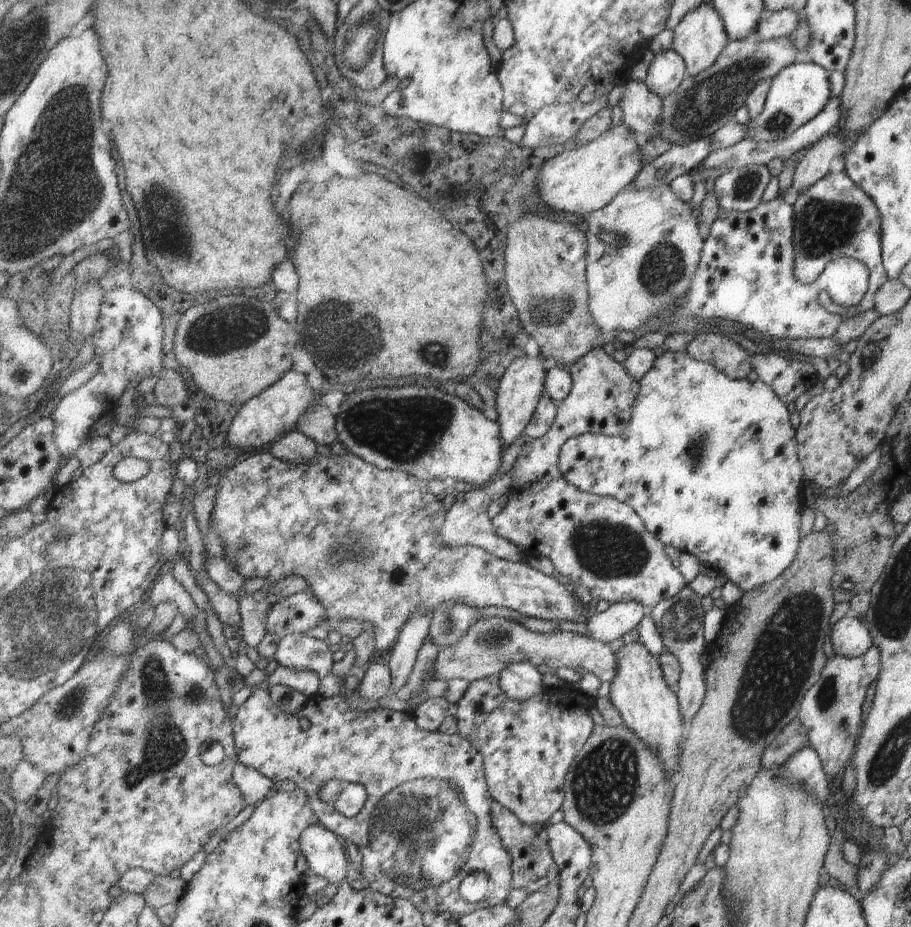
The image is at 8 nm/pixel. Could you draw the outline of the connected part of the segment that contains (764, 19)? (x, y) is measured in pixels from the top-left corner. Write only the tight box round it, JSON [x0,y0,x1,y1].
[751,9,800,41]

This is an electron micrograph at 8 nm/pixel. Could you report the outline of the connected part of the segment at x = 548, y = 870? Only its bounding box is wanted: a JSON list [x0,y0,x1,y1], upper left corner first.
[491,801,560,893]

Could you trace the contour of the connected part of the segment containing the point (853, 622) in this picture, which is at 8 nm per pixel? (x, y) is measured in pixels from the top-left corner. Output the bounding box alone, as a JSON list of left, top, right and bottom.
[829,613,871,658]

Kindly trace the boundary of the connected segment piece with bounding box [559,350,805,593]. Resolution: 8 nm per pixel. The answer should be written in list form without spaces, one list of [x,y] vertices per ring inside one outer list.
[[[686,350],[683,352],[667,351],[658,356],[653,368],[640,380],[640,388],[641,390],[639,391],[638,399],[635,401],[635,406],[632,408],[632,417],[629,426],[627,426],[624,433],[621,433],[621,436],[612,437],[599,435],[598,433],[585,433],[583,436],[570,438],[566,444],[563,445],[559,459],[559,466],[562,469],[562,473],[566,476],[566,479],[583,491],[595,493],[597,495],[615,496],[617,500],[627,502],[631,508],[635,508],[635,512],[639,512],[639,516],[643,518],[643,522],[645,522],[647,528],[650,529],[650,531],[654,533],[665,546],[673,546],[681,552],[694,554],[700,562],[703,562],[703,564],[709,564],[709,566],[717,568],[717,570],[724,575],[724,578],[727,578],[727,581],[731,582],[731,584],[735,584],[735,586],[737,586],[743,593],[775,580],[791,564],[791,562],[793,562],[793,558],[795,558],[801,540],[801,534],[799,534],[799,520],[801,520],[801,514],[804,508],[804,500],[801,492],[803,491],[802,482],[805,479],[801,472],[799,459],[796,455],[795,433],[789,424],[789,414],[785,409],[785,405],[777,398],[777,396],[775,396],[775,393],[761,381],[756,380],[754,383],[751,383],[747,381],[747,379],[733,380],[725,373],[719,372],[719,369],[716,369],[714,365],[705,364],[703,361],[695,360],[693,356],[689,356],[689,352]]]

